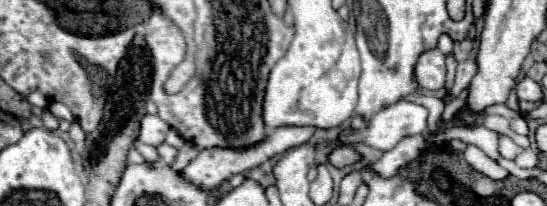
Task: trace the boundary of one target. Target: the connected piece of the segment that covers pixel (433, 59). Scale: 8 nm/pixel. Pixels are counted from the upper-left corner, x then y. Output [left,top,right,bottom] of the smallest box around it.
[414,47,446,91]

